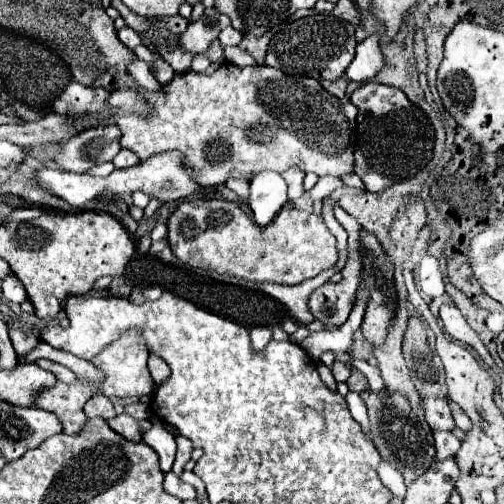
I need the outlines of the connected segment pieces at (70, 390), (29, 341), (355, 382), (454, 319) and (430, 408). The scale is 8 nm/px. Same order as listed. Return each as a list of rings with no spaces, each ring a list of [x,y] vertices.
[[[57,381],[51,389],[43,391],[39,395],[39,401],[35,401],[35,407],[51,411],[59,417],[63,423],[63,433],[77,435],[83,431],[87,423],[87,415],[83,413],[85,401],[95,393],[95,387],[75,381],[73,385],[65,385]]]
[[[9,329],[9,335],[11,335],[11,341],[13,341],[13,347],[17,351],[17,357],[19,361],[23,363],[25,361],[25,355],[39,343],[39,339],[31,333],[23,333],[19,329]]]
[[[354,369],[346,383],[350,391],[360,393],[365,390],[367,380],[359,370]]]
[[[443,305],[443,307],[441,307],[441,321],[443,321],[445,331],[447,331],[453,339],[471,345],[471,347],[481,355],[481,359],[483,359],[487,365],[495,367],[495,361],[493,361],[493,357],[489,355],[487,347],[481,343],[479,335],[469,327],[469,323],[465,321],[465,317],[461,315],[461,311],[459,311],[455,305]]]
[[[427,397],[427,399],[423,399],[423,409],[425,409],[425,419],[431,425],[431,429],[441,429],[441,431],[455,429],[455,421],[451,417],[451,409],[447,405],[447,399]]]

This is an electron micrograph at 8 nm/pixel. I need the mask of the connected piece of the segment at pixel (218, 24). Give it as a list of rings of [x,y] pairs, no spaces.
[[[209,7],[205,9],[199,21],[193,21],[187,25],[183,35],[179,35],[179,41],[183,47],[187,47],[187,51],[197,55],[207,51],[211,41],[217,39],[219,33],[229,25],[231,25],[231,19],[227,19],[227,15],[219,13],[215,7]]]

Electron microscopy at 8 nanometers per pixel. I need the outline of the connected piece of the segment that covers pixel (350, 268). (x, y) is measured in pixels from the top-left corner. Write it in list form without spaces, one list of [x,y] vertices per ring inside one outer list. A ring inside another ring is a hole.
[[[357,235],[349,237],[349,261],[343,269],[343,279],[339,283],[325,283],[319,289],[315,289],[309,297],[309,309],[317,321],[321,321],[327,327],[339,327],[347,321],[351,313],[351,299],[359,287],[359,253],[357,253],[359,241]]]

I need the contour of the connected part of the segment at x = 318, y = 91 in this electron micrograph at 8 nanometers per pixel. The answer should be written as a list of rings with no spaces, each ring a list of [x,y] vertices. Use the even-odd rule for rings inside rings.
[[[223,63],[211,75],[199,75],[187,71],[183,75],[175,75],[175,79],[165,85],[159,93],[143,91],[145,99],[153,105],[155,113],[151,117],[109,117],[105,125],[119,125],[123,139],[121,147],[131,149],[137,157],[149,159],[151,155],[163,151],[183,151],[187,165],[195,173],[195,181],[203,187],[223,185],[229,177],[251,181],[259,171],[277,171],[283,173],[289,167],[299,167],[303,173],[317,175],[333,175],[341,177],[353,173],[355,157],[353,157],[353,133],[357,127],[357,107],[349,99],[337,99],[327,93],[321,83],[313,77],[291,77],[283,75],[283,71],[271,67],[237,67],[231,63]]]

